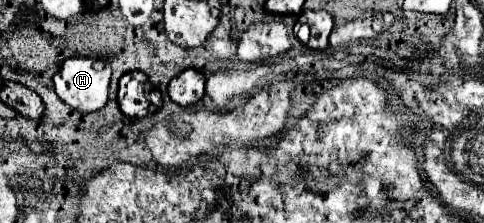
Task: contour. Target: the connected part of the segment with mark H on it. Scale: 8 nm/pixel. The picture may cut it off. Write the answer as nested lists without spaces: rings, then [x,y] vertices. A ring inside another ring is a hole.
[[[69,58],[53,76],[57,96],[81,114],[97,112],[107,104],[111,66],[97,58]]]

